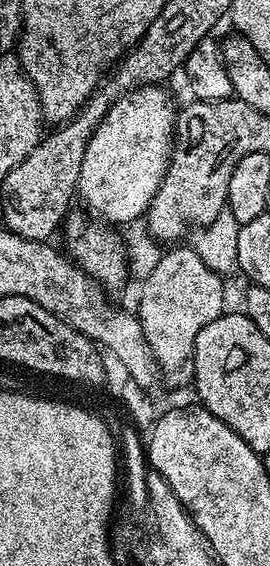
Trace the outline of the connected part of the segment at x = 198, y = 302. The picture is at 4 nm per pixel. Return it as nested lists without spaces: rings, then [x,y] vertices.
[[[175,246],[172,252],[169,250],[164,251],[160,258],[160,261],[157,262],[157,266],[154,267],[153,272],[149,274],[147,279],[142,281],[141,286],[143,289],[139,292],[139,308],[137,307],[137,315],[139,321],[141,322],[141,330],[145,334],[145,342],[149,342],[149,350],[153,350],[153,358],[157,358],[157,366],[159,367],[159,374],[162,380],[162,383],[165,385],[168,384],[171,388],[183,388],[192,383],[195,379],[195,339],[197,334],[201,334],[201,330],[205,326],[209,326],[209,322],[213,322],[219,316],[224,315],[225,307],[223,308],[223,282],[225,282],[224,277],[215,273],[202,261],[202,258],[198,256],[197,253],[190,246],[184,246],[184,248],[177,248],[181,246]]]

